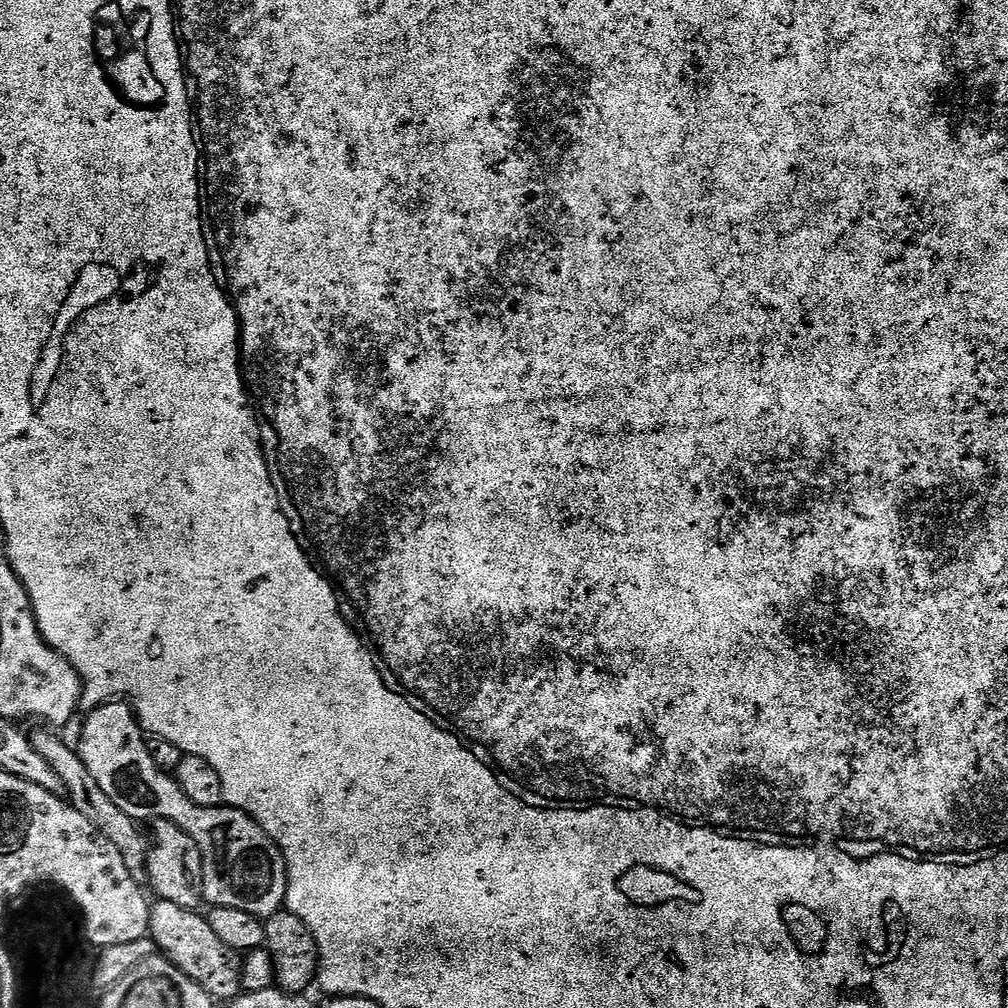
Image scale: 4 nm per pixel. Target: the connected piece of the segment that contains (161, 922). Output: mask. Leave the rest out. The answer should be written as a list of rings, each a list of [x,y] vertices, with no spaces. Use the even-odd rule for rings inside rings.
[[[157,899],[150,907],[148,931],[163,959],[169,960],[174,967],[182,970],[182,974],[198,982],[198,986],[212,995],[213,1001],[231,1002],[240,995],[241,953],[235,952],[216,937],[207,915],[191,908],[183,908],[169,900]]]

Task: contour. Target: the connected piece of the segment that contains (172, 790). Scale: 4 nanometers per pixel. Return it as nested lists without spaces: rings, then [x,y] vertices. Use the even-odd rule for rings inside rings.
[[[117,698],[98,705],[87,715],[78,743],[86,770],[90,770],[98,786],[106,790],[110,802],[126,810],[130,818],[138,822],[169,820],[194,838],[204,859],[204,899],[211,907],[234,906],[234,910],[246,910],[246,914],[261,918],[270,917],[285,907],[288,867],[280,847],[258,822],[237,808],[194,806],[194,802],[182,794],[175,778],[154,766],[146,733],[131,703]]]

